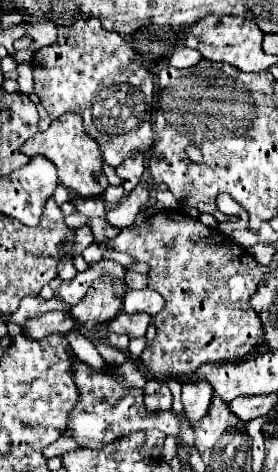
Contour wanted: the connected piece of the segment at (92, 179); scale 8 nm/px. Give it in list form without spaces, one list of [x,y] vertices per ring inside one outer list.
[[[63,114],[55,118],[47,130],[25,142],[21,146],[21,152],[27,156],[45,156],[47,160],[51,160],[57,166],[59,182],[79,196],[101,196],[109,186],[107,178],[101,176],[103,158],[99,156],[99,146],[95,144],[95,140],[91,140],[91,136],[85,134],[83,124],[75,114]]]

